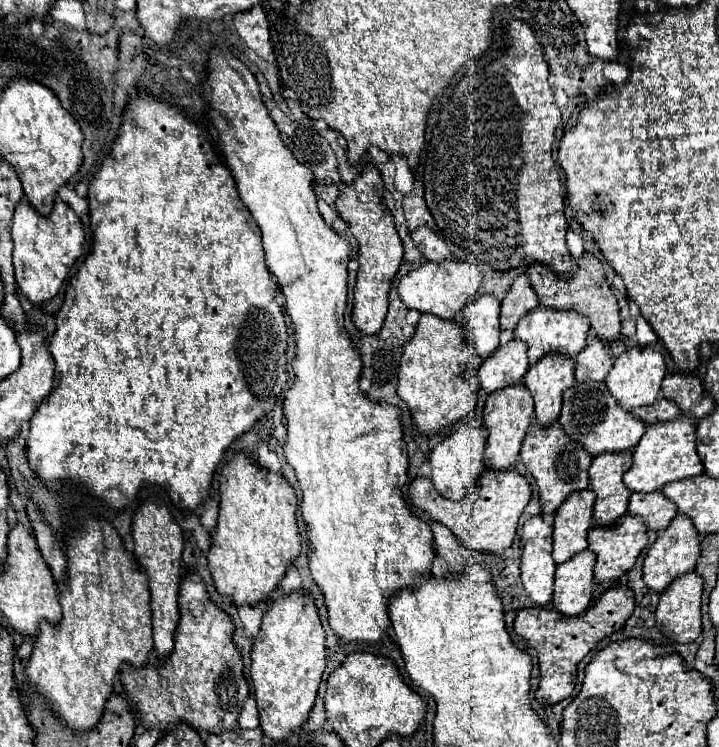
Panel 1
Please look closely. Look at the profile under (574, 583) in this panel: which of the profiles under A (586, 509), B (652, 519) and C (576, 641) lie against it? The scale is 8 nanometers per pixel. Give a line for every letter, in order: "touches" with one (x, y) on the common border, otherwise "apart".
A: touches (571, 557)
B: apart
C: touches (571, 615)

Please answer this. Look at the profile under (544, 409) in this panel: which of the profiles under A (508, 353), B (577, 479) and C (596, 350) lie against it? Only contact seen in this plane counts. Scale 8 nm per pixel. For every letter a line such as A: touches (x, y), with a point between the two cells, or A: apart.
A: touches (525, 373)
B: touches (545, 425)
C: touches (574, 371)

